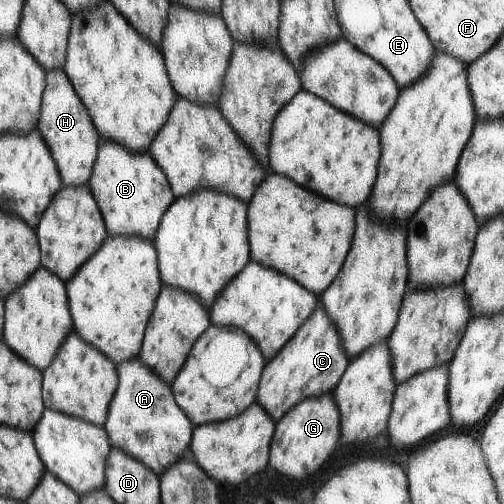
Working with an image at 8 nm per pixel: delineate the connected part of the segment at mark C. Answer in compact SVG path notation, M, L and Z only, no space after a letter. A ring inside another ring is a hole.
M318 296L318 306L312 316L296 330L296 334L286 342L284 348L264 367L256 394L256 402L276 420L292 410L306 398L316 398L332 392L340 377L348 368L348 354L344 354L344 346L340 342L340 334L334 322L324 312L324 306Z

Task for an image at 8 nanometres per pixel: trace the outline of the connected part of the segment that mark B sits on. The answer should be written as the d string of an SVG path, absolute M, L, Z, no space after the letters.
M100 137L98 156L88 182L110 236L136 232L140 238L154 240L162 216L172 204L174 196L166 174L160 170L150 151L132 154L124 146L116 146L116 142L108 142L106 138Z

